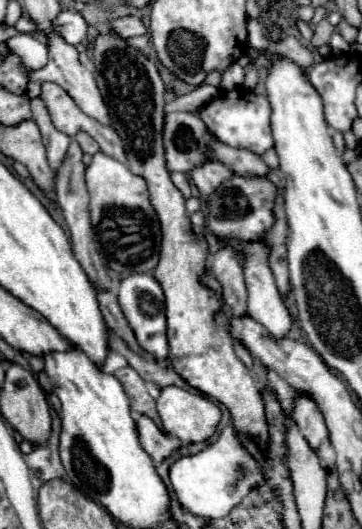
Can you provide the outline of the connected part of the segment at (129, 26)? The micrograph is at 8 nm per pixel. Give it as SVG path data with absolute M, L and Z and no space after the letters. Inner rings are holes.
M124 16L124 18L114 20L112 22L112 30L118 32L120 36L124 36L124 38L132 38L132 36L146 34L146 28L144 28L142 20L136 18L136 16Z

